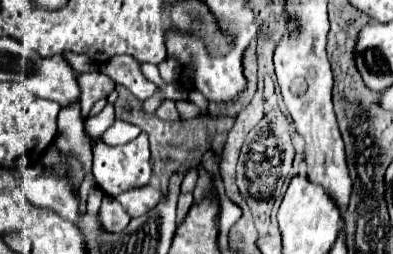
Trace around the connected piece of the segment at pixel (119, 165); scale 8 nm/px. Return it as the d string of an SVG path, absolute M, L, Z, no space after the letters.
M144 132L136 140L122 146L106 146L102 140L98 140L98 146L94 150L94 178L106 196L116 198L126 190L140 188L148 184L150 176L152 176L150 148L148 148L148 136Z

